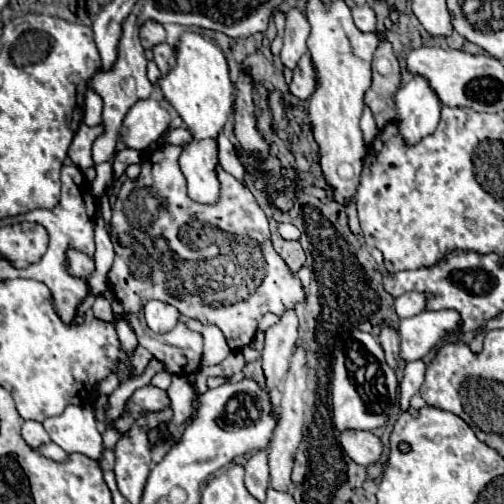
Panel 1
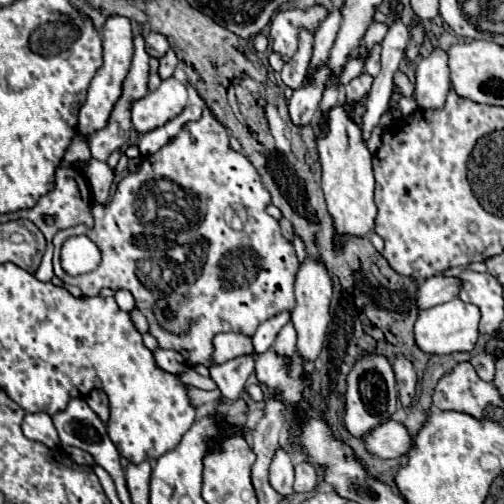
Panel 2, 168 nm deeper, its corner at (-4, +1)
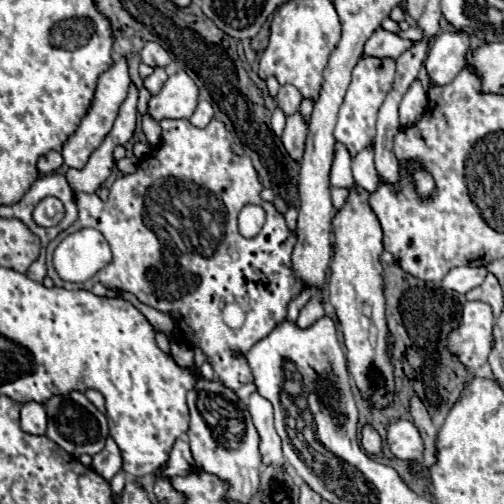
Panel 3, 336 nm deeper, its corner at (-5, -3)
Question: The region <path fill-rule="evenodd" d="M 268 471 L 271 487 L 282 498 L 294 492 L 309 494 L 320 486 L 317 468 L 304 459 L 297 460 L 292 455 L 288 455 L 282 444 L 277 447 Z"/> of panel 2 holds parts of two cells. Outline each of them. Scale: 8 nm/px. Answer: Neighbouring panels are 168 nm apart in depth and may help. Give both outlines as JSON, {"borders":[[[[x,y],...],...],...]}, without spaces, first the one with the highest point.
{"borders":[[[[280,444],[273,455],[273,461],[269,466],[269,482],[282,498],[294,493],[294,465],[297,458],[288,455]]],[[[304,459],[294,465],[294,492],[309,494],[319,488],[317,468]]]]}

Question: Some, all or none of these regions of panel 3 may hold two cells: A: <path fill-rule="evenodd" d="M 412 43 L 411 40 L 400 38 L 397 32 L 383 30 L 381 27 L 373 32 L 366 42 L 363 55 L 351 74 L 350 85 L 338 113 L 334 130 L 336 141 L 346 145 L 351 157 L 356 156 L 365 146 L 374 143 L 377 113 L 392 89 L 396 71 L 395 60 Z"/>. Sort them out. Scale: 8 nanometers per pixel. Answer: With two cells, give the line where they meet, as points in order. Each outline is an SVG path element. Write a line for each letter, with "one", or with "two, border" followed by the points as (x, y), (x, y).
A: two, border (362, 55), (391, 58), (394, 60)

